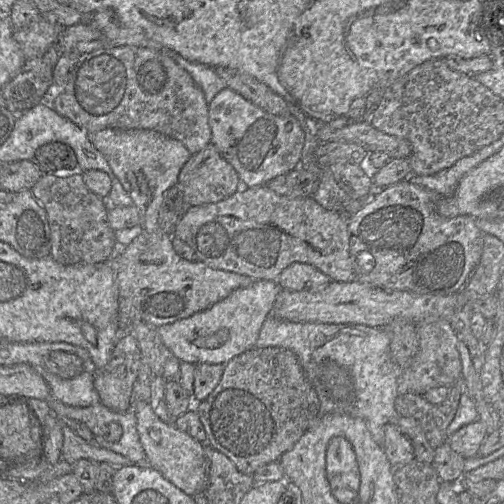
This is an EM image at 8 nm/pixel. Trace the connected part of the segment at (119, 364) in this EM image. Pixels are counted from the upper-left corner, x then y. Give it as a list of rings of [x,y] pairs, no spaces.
[[[121,334],[105,368],[94,370],[94,387],[101,403],[115,412],[132,406],[133,384],[141,365],[141,351],[133,335]]]

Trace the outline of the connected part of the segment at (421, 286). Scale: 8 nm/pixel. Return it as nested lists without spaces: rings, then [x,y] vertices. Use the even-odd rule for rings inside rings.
[[[406,179],[395,185],[378,189],[361,207],[359,207],[353,214],[347,215],[347,226],[349,233],[350,256],[353,269],[355,272],[355,280],[364,284],[377,287],[385,290],[403,290],[414,292],[418,294],[429,295],[448,295],[453,294],[463,289],[479,262],[482,253],[484,233],[477,225],[477,220],[468,215],[456,216],[447,218],[440,216],[435,209],[438,198],[441,197],[434,191],[424,188],[420,185],[412,183]]]

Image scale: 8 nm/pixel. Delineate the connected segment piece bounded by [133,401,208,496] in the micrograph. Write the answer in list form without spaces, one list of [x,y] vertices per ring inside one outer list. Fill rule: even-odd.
[[[135,401],[133,405],[140,442],[149,466],[160,472],[169,482],[189,496],[194,496],[203,490],[208,481],[203,444],[177,429],[173,424],[161,421],[153,412],[149,402]]]

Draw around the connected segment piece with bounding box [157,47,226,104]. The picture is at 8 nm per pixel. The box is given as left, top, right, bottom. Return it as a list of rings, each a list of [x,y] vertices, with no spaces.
[[[161,47],[161,51],[157,50],[157,52],[172,59],[191,76],[193,81],[202,90],[207,104],[209,104],[222,89],[226,88],[224,81],[212,68],[200,63],[188,61],[167,47]]]

